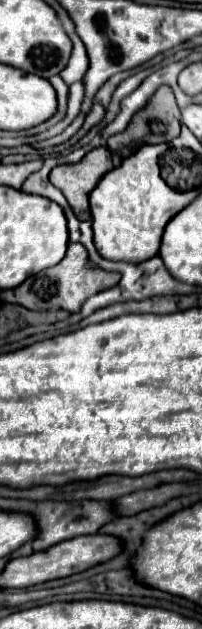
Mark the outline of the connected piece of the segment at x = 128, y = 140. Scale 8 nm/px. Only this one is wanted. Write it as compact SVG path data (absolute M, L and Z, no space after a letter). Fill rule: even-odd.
M160 86L154 92L154 96L148 100L148 104L132 116L128 128L124 132L118 132L118 134L108 138L108 146L110 146L110 150L118 152L122 158L128 158L142 144L164 144L164 142L174 140L180 134L180 126L182 126L180 124L180 108L176 104L172 88L170 86Z

